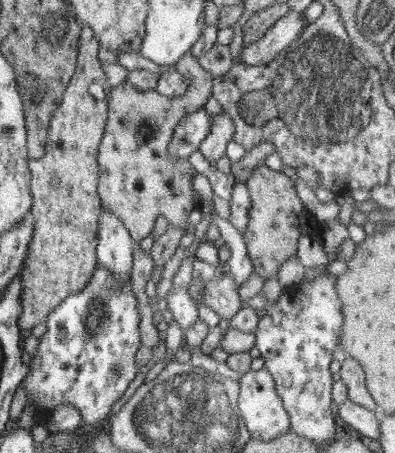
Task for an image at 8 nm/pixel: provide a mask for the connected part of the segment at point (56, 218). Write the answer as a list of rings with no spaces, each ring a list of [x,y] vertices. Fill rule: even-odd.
[[[84,25],[80,32],[78,62],[75,74],[71,77],[65,89],[61,103],[47,128],[46,154],[39,159],[28,159],[27,166],[31,172],[31,205],[30,215],[34,221],[34,235],[29,243],[25,265],[21,271],[21,304],[23,313],[19,317],[19,329],[26,334],[34,325],[42,324],[47,320],[47,315],[57,305],[63,303],[67,295],[79,292],[85,287],[85,283],[91,279],[91,273],[97,267],[97,227],[99,227],[99,211],[101,200],[97,192],[99,184],[99,166],[97,157],[99,143],[106,129],[107,115],[109,114],[110,100],[107,96],[98,100],[89,92],[91,84],[103,84],[107,82],[102,63],[97,57],[100,44],[90,26]]]

